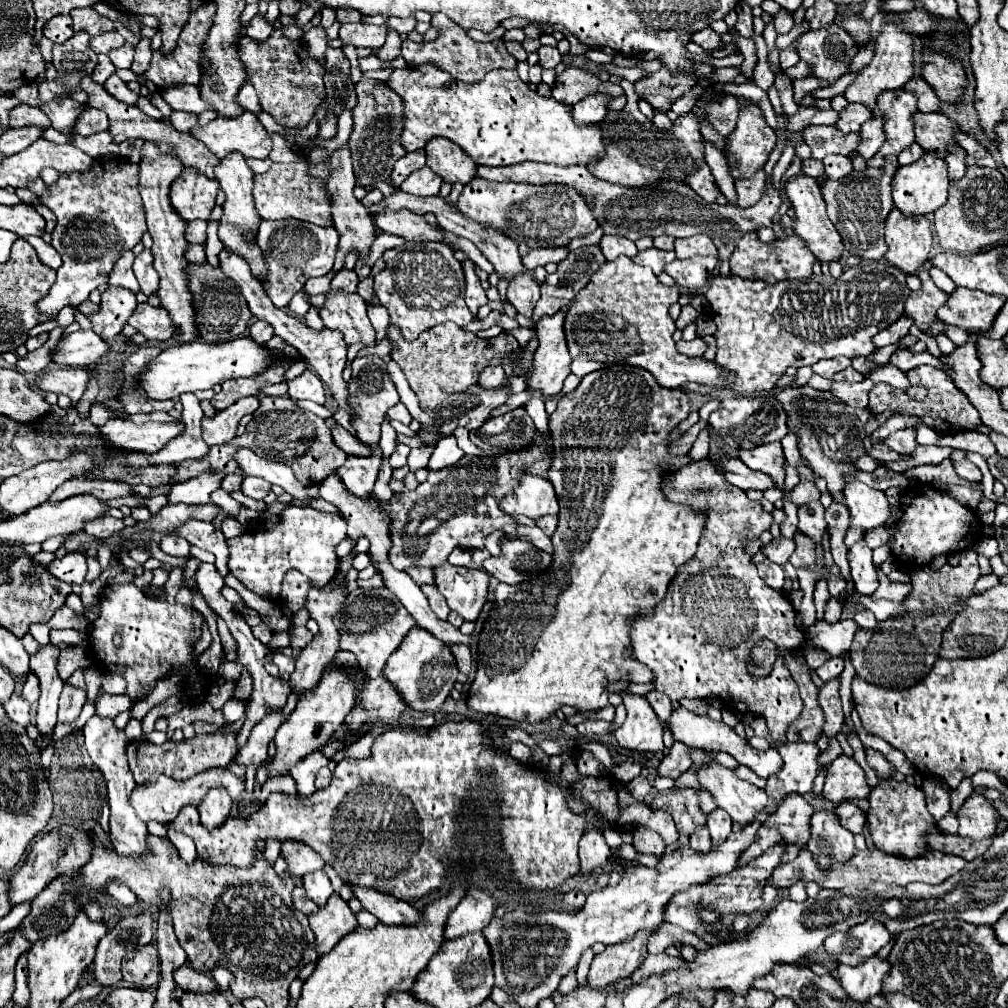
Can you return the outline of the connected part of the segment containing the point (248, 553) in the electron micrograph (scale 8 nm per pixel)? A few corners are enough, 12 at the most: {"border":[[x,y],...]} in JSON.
{"border":[[290,506],[274,530],[230,538],[230,572],[278,600],[290,568],[336,576],[340,512]]}

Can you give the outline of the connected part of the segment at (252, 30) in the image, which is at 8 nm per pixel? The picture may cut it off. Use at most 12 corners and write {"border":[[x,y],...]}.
{"border":[[257,14],[250,21],[246,35],[261,42],[273,27]]}

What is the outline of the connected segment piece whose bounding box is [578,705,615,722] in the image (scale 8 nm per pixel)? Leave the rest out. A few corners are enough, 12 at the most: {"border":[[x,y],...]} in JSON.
{"border":[[608,705],[597,712],[579,714],[589,719],[612,722],[615,717],[615,707]]}

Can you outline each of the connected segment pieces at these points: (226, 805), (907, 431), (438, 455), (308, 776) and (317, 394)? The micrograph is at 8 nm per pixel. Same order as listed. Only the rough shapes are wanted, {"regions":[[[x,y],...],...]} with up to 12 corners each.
{"regions":[[[222,786],[198,804],[202,826],[222,826],[234,802]],[[916,428],[890,434],[884,444],[890,450],[912,454],[918,448]],[[454,436],[442,438],[430,456],[428,468],[454,466],[464,452]],[[322,750],[308,754],[290,776],[300,796],[310,796],[316,772],[328,764]],[[306,370],[288,382],[290,398],[324,404],[324,386]]]}

